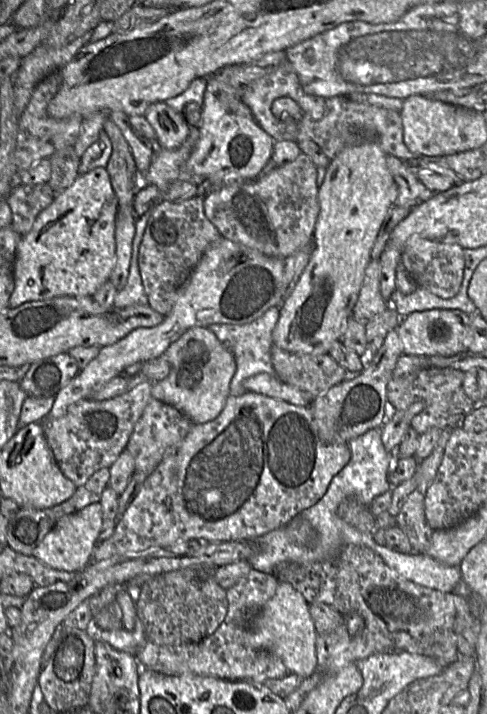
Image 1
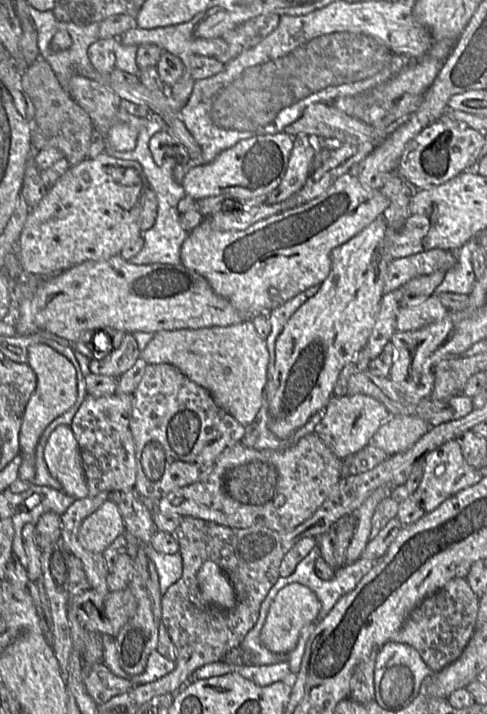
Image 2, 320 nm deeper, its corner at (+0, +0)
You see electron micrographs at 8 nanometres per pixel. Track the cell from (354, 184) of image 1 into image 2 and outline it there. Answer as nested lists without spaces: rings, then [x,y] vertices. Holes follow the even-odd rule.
[[[378,217],[350,240],[333,249],[329,275],[320,284],[318,292],[294,312],[277,337],[273,374],[266,384],[266,399],[270,414],[269,429],[278,438],[288,438],[310,417],[324,410],[334,396],[341,370],[367,345],[384,296],[384,278],[389,261],[384,248],[386,229],[385,219]]]

